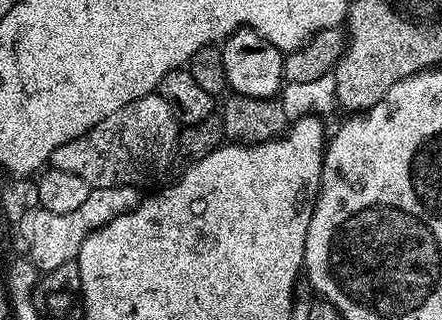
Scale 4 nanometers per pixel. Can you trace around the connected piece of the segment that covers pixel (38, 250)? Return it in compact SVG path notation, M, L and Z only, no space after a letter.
M134 186L98 188L92 189L90 196L86 196L86 201L74 208L74 212L50 212L42 209L30 212L24 218L22 227L23 233L28 233L27 257L40 272L47 272L67 261L77 260L82 240L86 240L88 234L93 234L98 228L108 226L110 220L130 212L140 203L141 197L141 191Z

